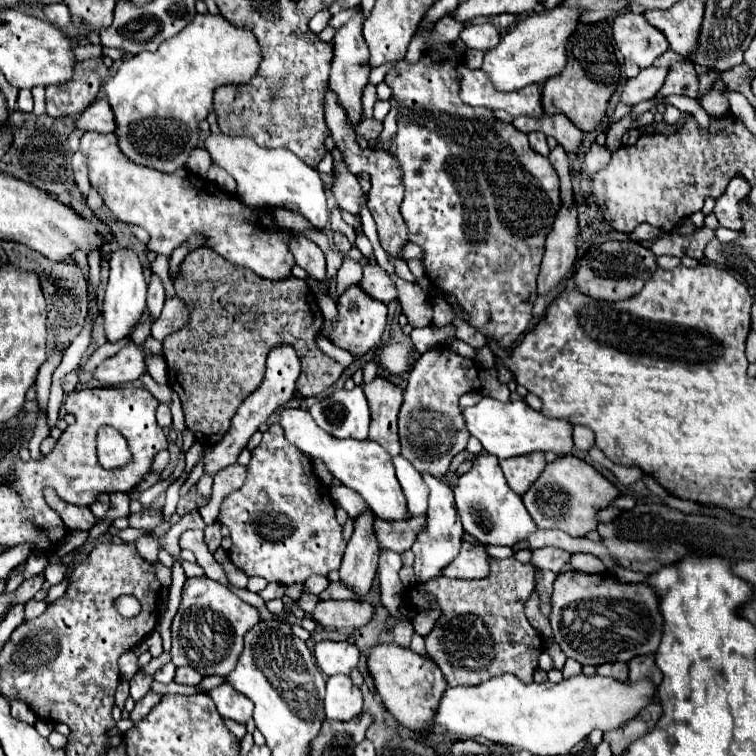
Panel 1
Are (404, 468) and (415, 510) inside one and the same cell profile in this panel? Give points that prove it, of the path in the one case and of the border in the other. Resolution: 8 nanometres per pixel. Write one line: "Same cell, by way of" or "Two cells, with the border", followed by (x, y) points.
Same cell, by way of (411, 489)

